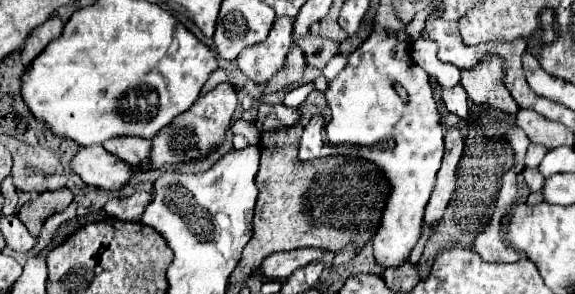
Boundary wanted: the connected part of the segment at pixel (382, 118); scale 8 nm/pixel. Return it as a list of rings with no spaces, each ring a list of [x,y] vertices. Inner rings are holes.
[[[376,30],[370,38],[348,56],[346,68],[330,82],[324,92],[326,106],[330,110],[330,118],[324,126],[326,136],[332,144],[350,144],[350,146],[374,146],[386,138],[394,140],[394,148],[382,152],[382,172],[386,182],[390,184],[390,196],[386,198],[386,208],[382,210],[382,224],[374,234],[374,258],[384,266],[398,266],[408,260],[410,250],[420,238],[424,208],[434,192],[434,180],[444,156],[444,126],[440,120],[440,112],[436,108],[432,86],[428,74],[414,64],[410,56],[410,44],[406,40],[398,40],[396,34],[386,30]],[[398,86],[408,92],[408,102],[404,102],[398,94]]]

